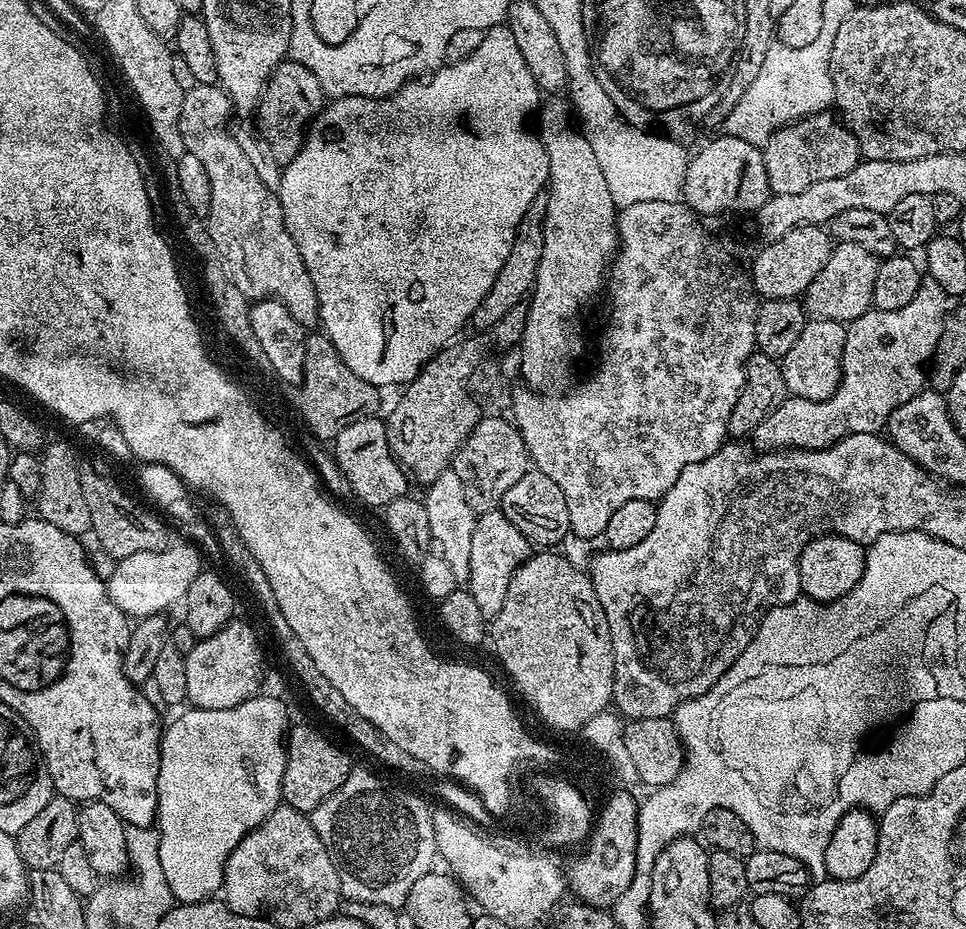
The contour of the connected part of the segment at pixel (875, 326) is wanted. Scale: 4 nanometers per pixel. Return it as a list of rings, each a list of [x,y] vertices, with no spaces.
[[[921,279],[918,294],[902,310],[886,310],[878,312],[870,310],[862,314],[862,318],[853,320],[847,325],[846,346],[842,354],[842,378],[838,390],[829,400],[811,402],[793,402],[784,400],[762,426],[752,431],[751,443],[760,450],[791,450],[805,448],[819,450],[837,444],[849,434],[879,433],[887,425],[890,414],[902,406],[902,402],[910,402],[925,387],[926,365],[931,361],[934,350],[938,346],[938,338],[942,334],[942,322],[950,307],[950,298],[938,282]]]

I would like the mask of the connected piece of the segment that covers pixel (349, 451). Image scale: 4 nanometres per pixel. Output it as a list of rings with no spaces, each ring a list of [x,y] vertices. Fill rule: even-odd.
[[[379,415],[364,416],[358,422],[346,426],[346,430],[338,433],[334,441],[336,464],[345,482],[362,503],[376,510],[383,509],[384,505],[394,502],[406,492],[406,473],[390,450],[384,426],[385,421]]]

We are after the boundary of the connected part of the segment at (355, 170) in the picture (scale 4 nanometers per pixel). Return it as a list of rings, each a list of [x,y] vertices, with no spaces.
[[[503,23],[485,31],[478,50],[474,50],[470,58],[441,66],[423,78],[409,80],[394,95],[383,96],[381,100],[365,96],[333,99],[325,103],[316,119],[308,125],[304,145],[289,164],[283,165],[278,195],[286,230],[290,230],[290,238],[294,238],[294,246],[298,246],[302,262],[306,262],[310,282],[316,291],[323,335],[334,342],[342,362],[346,362],[346,366],[350,366],[358,378],[375,384],[381,390],[387,390],[391,384],[411,384],[426,362],[433,360],[443,348],[453,343],[461,335],[460,327],[467,325],[476,315],[490,286],[494,286],[494,278],[498,278],[498,270],[502,270],[502,266],[506,266],[506,258],[510,258],[516,231],[526,210],[530,210],[530,201],[539,192],[545,191],[548,183],[546,150],[533,125],[532,128],[528,125],[531,120],[533,123],[541,107],[540,96],[542,89],[534,82],[534,74],[530,74],[526,58],[522,58],[518,50],[518,41],[507,23]]]

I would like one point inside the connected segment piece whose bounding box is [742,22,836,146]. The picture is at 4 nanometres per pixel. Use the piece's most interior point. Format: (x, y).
(794, 82)

